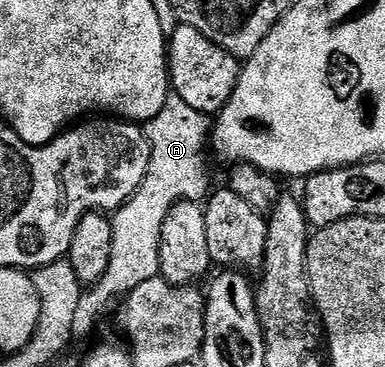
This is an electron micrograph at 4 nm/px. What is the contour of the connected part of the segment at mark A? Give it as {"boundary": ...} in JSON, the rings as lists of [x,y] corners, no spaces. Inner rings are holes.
{"boundary":[[[172,96],[162,112],[146,123],[146,133],[152,146],[150,168],[131,200],[115,211],[110,268],[91,288],[83,291],[74,317],[73,339],[90,337],[104,314],[115,308],[116,298],[123,299],[134,288],[159,275],[162,226],[166,224],[166,216],[178,202],[203,203],[213,189],[212,178],[204,167],[204,145],[210,142],[209,115],[190,108],[186,100]]]}

